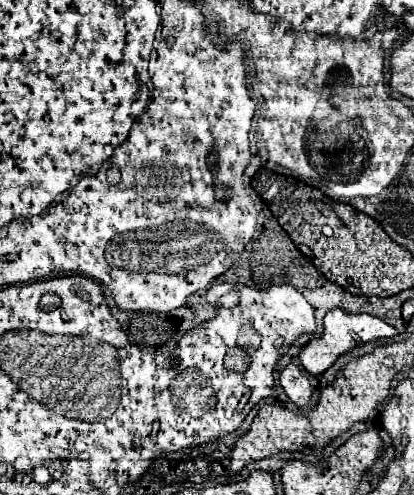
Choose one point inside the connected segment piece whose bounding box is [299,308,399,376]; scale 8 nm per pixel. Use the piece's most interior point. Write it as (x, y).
(343, 332)

